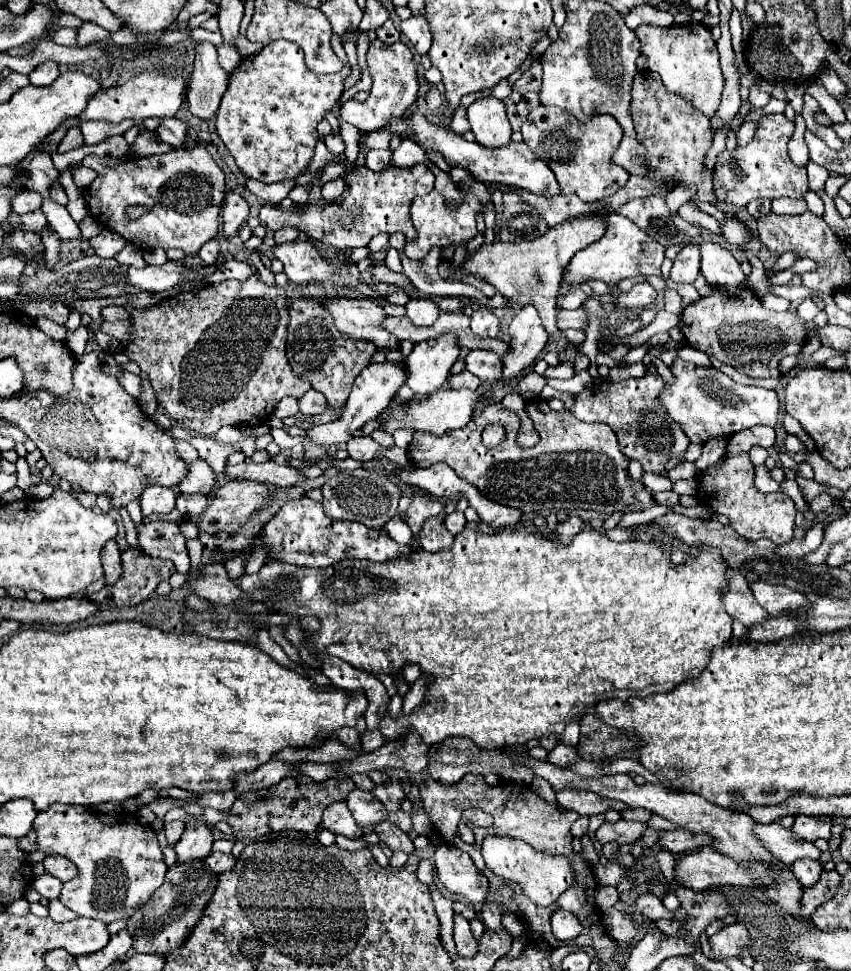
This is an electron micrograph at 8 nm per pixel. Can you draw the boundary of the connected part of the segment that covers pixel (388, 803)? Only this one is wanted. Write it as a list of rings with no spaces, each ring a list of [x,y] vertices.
[[[391,779],[389,785],[377,785],[377,787],[373,789],[373,795],[375,795],[375,797],[385,805],[385,809],[391,811],[391,813],[399,811],[399,809],[401,809],[401,803],[403,803],[403,799],[405,799],[405,793],[403,793],[401,783],[399,783],[397,779]]]

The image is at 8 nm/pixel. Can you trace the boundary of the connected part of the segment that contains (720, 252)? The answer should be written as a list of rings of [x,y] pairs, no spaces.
[[[703,241],[701,245],[701,273],[709,285],[745,285],[747,279],[739,261],[719,243]]]

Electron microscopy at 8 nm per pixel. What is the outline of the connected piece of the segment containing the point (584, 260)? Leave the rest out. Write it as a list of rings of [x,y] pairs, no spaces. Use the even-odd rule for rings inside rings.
[[[611,213],[607,217],[607,231],[603,239],[591,243],[591,247],[577,251],[569,261],[569,265],[565,267],[559,297],[565,297],[569,291],[577,289],[579,285],[591,279],[599,279],[609,285],[615,285],[627,277],[661,275],[663,259],[665,259],[665,249],[659,243],[655,243],[655,239],[651,239],[645,231],[639,231],[639,227],[635,227],[635,223],[631,223],[627,217],[619,213]]]

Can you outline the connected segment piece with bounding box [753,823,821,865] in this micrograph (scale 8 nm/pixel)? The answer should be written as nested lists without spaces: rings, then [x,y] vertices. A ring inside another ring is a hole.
[[[769,823],[769,825],[755,825],[755,835],[763,841],[763,845],[781,861],[795,863],[799,859],[819,859],[821,851],[815,847],[813,841],[797,837],[791,829],[785,829],[783,825]]]

